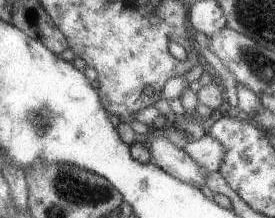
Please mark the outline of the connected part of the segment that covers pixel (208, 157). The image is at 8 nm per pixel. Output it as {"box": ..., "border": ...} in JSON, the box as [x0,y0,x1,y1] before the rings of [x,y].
{"box":[183,133,225,172],"border":[[[208,133],[197,140],[189,137],[183,150],[208,172],[219,171],[225,156],[225,147]]]}

